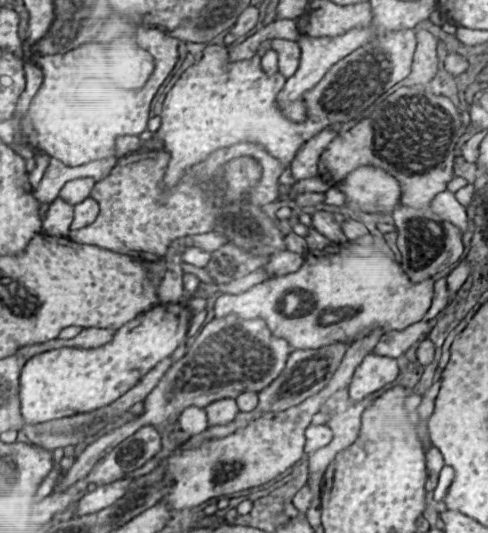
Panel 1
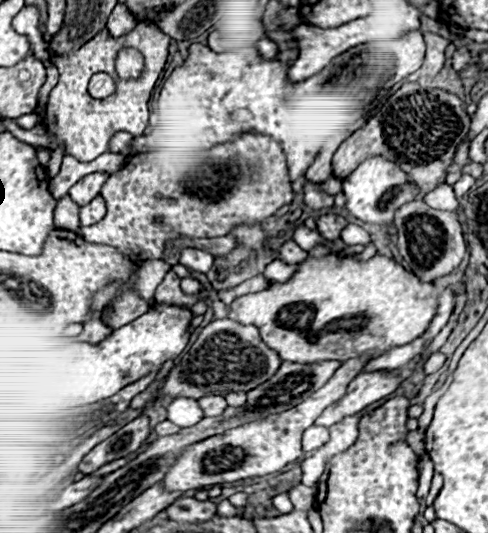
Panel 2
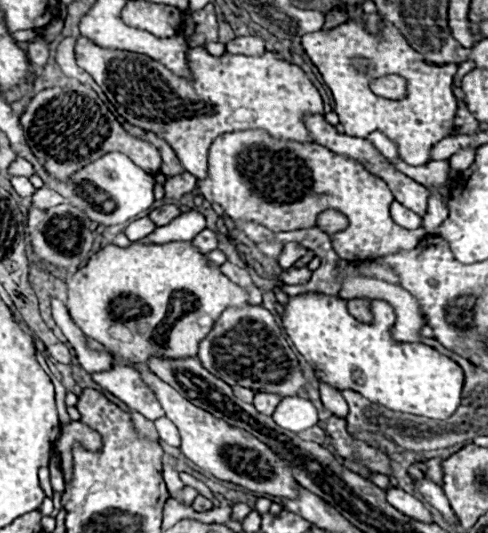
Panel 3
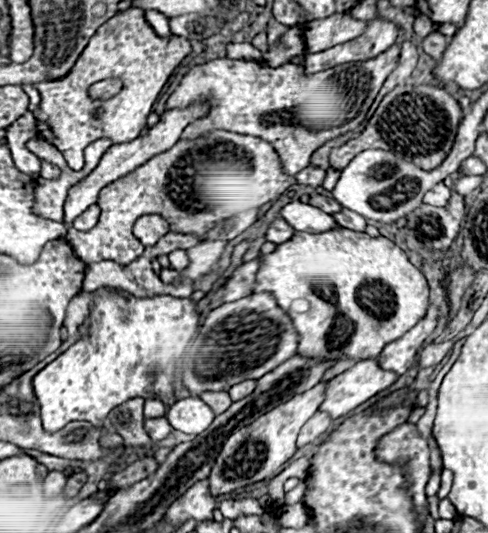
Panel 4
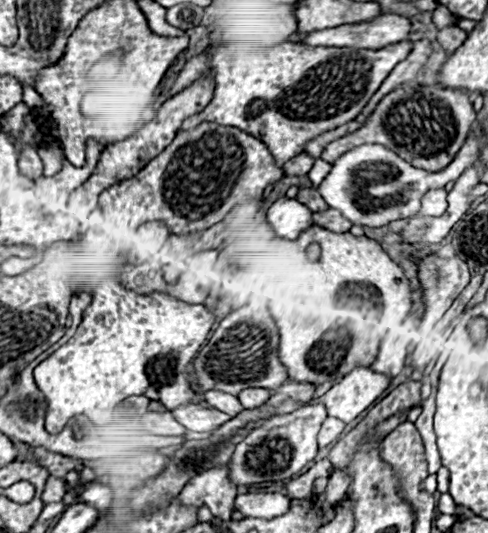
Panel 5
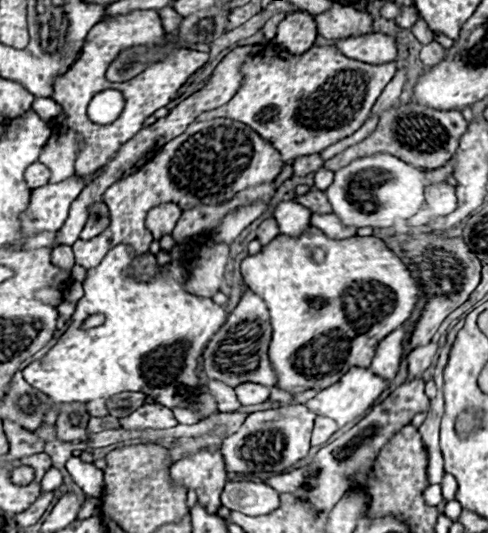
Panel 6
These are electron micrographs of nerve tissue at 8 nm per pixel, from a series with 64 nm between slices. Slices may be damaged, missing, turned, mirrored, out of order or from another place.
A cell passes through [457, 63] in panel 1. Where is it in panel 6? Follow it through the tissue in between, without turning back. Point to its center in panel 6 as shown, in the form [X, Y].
[431, 54]

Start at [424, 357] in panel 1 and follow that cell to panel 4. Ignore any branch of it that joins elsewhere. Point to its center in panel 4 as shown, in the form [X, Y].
[435, 354]

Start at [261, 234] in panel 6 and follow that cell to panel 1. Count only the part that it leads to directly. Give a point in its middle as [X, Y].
[296, 244]

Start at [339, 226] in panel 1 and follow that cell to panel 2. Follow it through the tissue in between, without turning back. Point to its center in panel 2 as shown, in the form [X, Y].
[332, 228]

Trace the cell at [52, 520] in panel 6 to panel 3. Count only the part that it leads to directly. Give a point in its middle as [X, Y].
[408, 505]

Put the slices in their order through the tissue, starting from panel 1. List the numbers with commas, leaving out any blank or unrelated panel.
1, 2, 3, 4, 5, 6

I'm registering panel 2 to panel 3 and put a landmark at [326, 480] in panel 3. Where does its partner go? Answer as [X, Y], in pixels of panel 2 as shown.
[148, 469]

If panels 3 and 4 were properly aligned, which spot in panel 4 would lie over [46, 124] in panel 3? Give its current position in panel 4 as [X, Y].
[435, 121]

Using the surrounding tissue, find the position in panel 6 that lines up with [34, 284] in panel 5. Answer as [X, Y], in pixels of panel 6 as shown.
[20, 294]

